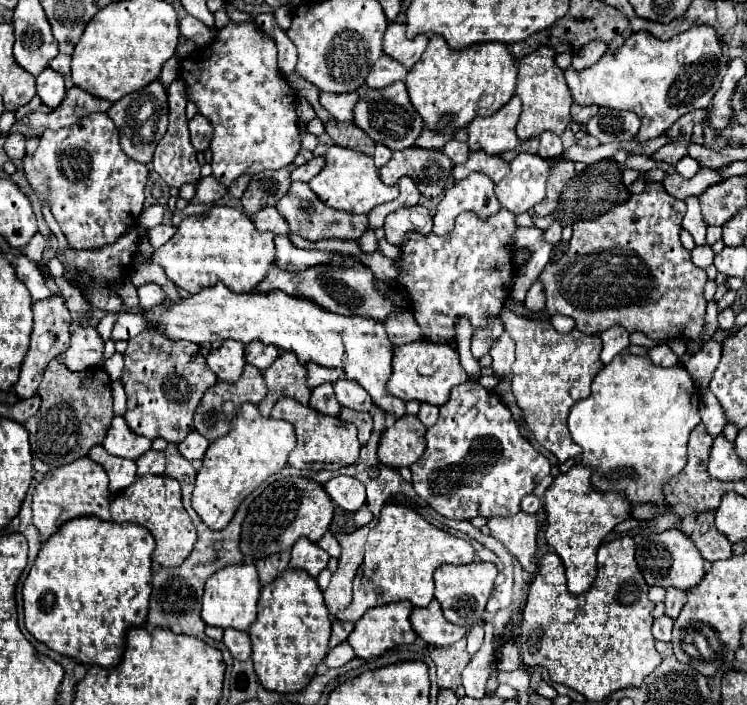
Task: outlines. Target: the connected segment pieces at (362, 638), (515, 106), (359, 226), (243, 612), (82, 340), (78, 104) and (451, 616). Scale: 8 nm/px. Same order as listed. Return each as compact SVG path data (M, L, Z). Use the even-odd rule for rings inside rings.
M403 600L403 602L391 602L391 604L383 604L383 606L373 606L369 608L359 622L355 622L355 630L349 634L349 644L353 646L355 654L363 660L369 660L369 658L377 658L381 654L385 654L387 650L395 648L395 646L401 646L401 644L413 644L417 634L413 632L411 628L411 622L409 622L409 614L413 610L413 604Z
M513 96L501 110L487 118L475 118L469 124L469 148L483 150L487 154L503 154L519 146L519 138L515 134L515 126L521 114L521 100Z
M293 182L289 186L287 194L277 202L275 208L289 224L289 230L293 234L299 234L301 238L307 238L309 242L317 242L323 238L359 240L365 234L365 230L369 228L367 214L343 214L343 210L331 210L329 206L323 206L323 202L319 202L319 198L313 194L313 190L303 182Z
M235 564L225 566L219 572L215 572L207 584L203 594L203 608L201 618L209 626L219 628L235 628L235 630L247 630L257 620L257 600L259 600L261 584L257 578L255 564Z
M83 326L73 330L71 344L63 354L63 364L71 372L81 372L91 366L97 366L103 356L103 340L99 338L93 326Z
M71 88L71 90L67 90L63 102L51 114L43 114L39 110L29 112L31 132L39 136L45 130L59 130L63 126L71 126L77 120L85 118L87 114L107 112L109 106L111 106L111 102L107 102L103 98L95 98L81 88Z
M471 562L465 566L453 566L453 564L439 566L435 570L435 598L439 600L447 620L457 626L467 626L467 630L479 624L487 598L493 590L495 578L497 578L497 566L489 562Z

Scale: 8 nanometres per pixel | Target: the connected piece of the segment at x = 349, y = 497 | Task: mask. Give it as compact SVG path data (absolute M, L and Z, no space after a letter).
M335 476L325 484L327 494L335 504L349 512L357 512L365 504L365 486L351 476Z

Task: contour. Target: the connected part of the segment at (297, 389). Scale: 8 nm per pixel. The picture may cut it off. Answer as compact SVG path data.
M283 352L265 372L265 384L269 388L267 396L259 404L263 418L269 418L271 408L283 396L295 398L301 404L309 404L311 388L307 386L307 368L291 352Z

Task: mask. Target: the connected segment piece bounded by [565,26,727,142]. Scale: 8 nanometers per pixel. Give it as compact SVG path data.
M693 26L691 30L661 42L653 38L647 32L635 32L631 34L623 46L617 52L605 52L599 62L595 62L589 68L575 70L569 66L565 70L565 78L569 84L569 90L575 98L577 104L597 104L613 110L631 110L641 118L641 130L637 138L641 142L651 140L661 136L667 128L671 128L683 114L697 110L697 108L707 108L719 90L719 84L727 72L727 58L723 58L721 42L717 40L717 34L711 26Z

